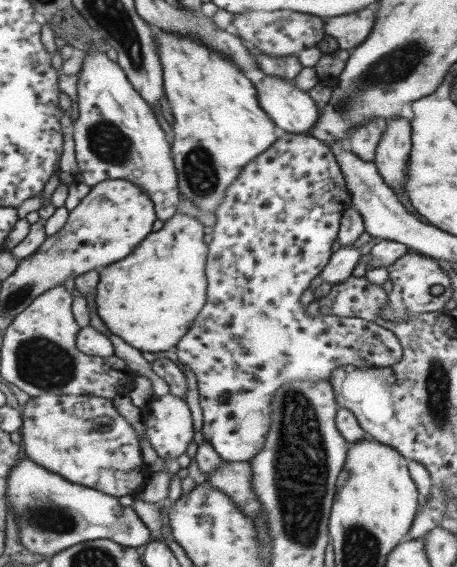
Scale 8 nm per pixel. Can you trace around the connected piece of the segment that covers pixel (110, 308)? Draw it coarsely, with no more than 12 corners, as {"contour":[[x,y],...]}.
{"contour":[[175,213],[99,276],[141,352],[177,347],[207,298],[209,229]]}

